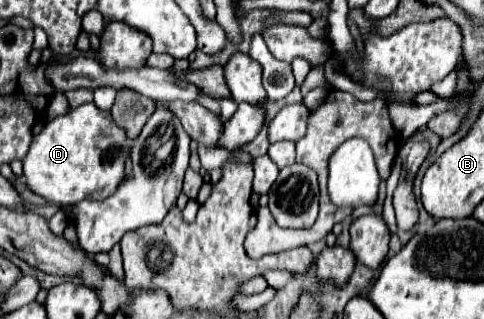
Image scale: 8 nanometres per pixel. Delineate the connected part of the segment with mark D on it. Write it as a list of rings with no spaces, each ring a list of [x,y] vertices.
[[[92,102],[72,108],[64,116],[58,116],[42,128],[40,134],[32,138],[30,150],[22,160],[22,176],[30,192],[54,202],[58,206],[74,206],[82,200],[104,200],[118,188],[124,174],[124,162],[130,156],[130,140],[126,138],[124,130],[116,126],[108,110],[98,110]]]

